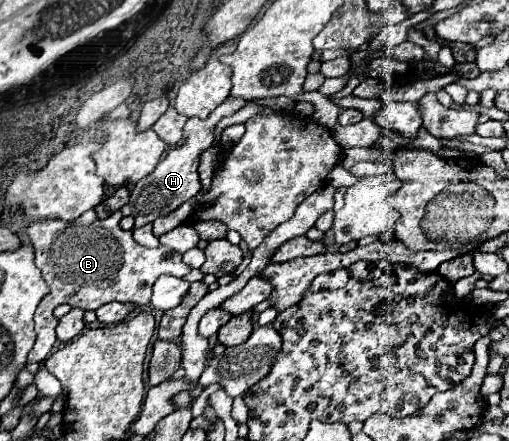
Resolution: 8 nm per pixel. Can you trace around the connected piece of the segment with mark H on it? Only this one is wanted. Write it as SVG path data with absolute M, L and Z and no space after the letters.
M227 96L227 100L223 100L223 104L219 104L215 108L215 112L211 112L211 116L207 116L205 120L201 118L189 118L187 124L185 124L185 144L175 148L175 150L169 150L167 156L155 166L155 170L145 176L143 180L139 180L135 186L133 186L133 192L131 192L131 200L129 200L129 206L133 210L133 218L135 218L135 228L137 226L143 226L147 222L153 222L155 218L159 216L167 216L169 212L177 210L183 202L191 200L199 190L201 190L201 180L199 180L199 172L197 172L197 166L199 166L199 156L213 144L215 140L215 134L213 130L217 128L219 120L225 118L225 116L231 116L235 114L237 110L241 110L247 102L243 98L233 98L233 96Z

